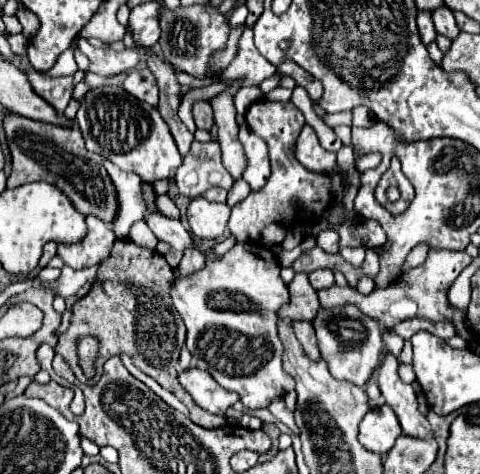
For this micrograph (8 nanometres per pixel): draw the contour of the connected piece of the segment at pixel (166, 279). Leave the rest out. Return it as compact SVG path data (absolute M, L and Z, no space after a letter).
M116 240L108 258L100 262L100 268L96 272L96 282L92 284L90 292L76 300L72 304L72 320L70 328L58 338L56 352L62 354L66 364L72 368L74 376L80 382L86 382L86 376L82 374L78 366L78 358L74 354L74 342L76 336L98 336L100 340L100 356L96 362L96 376L92 382L96 382L102 374L102 366L108 358L118 354L128 354L132 362L142 368L148 376L152 376L162 388L174 392L190 410L190 420L202 428L222 428L226 426L226 420L222 416L212 416L200 406L194 404L192 398L188 398L186 390L178 384L178 372L176 362L180 358L180 350L186 340L186 328L184 322L174 310L172 298L170 298L170 282L172 282L172 268L164 260L162 254L156 250L142 248L134 244L132 240Z

